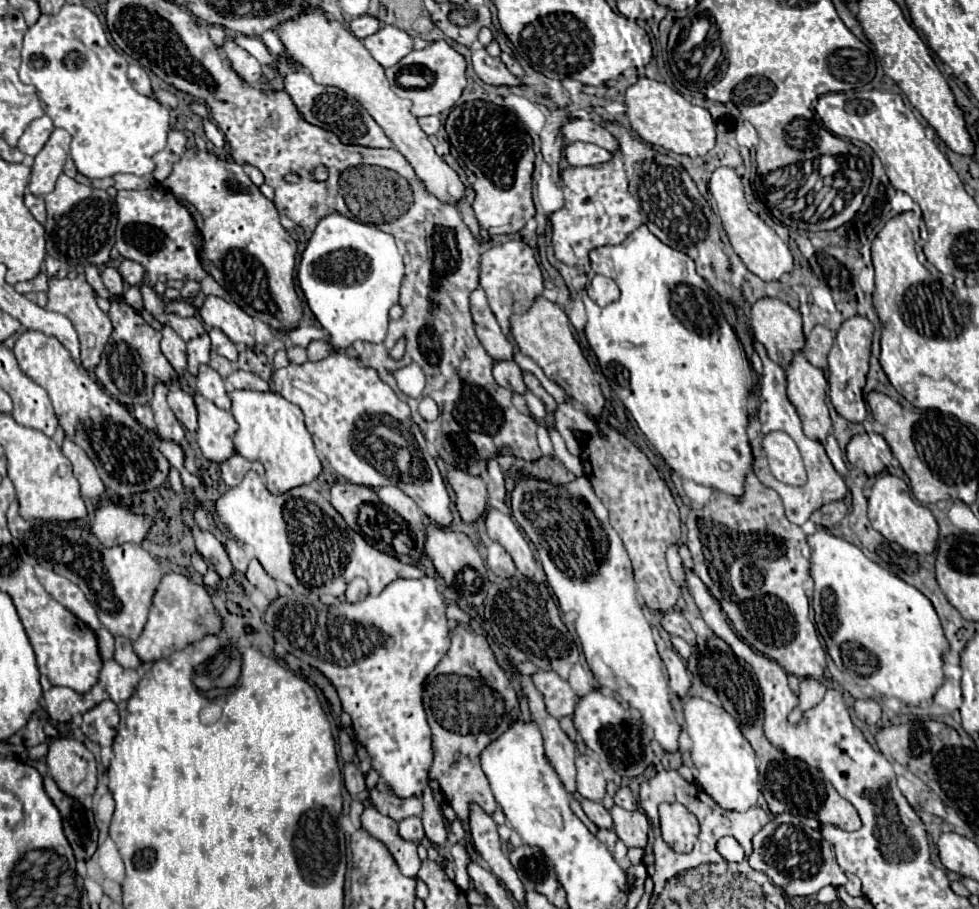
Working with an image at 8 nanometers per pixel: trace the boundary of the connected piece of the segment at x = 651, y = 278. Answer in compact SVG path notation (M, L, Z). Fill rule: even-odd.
M643 224L619 246L593 250L591 272L587 276L593 278L593 274L613 278L621 290L621 298L603 308L583 294L587 308L585 336L599 358L611 390L621 398L647 440L681 478L741 498L745 476L753 466L747 438L747 396L755 386L753 370L719 302L711 296L711 288L697 276L693 260L663 244Z

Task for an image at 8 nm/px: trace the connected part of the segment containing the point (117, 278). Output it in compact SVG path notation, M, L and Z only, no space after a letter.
M107 266L107 268L103 268L101 270L101 278L103 278L103 284L105 284L105 288L111 292L111 294L123 294L123 278L121 278L121 274L115 270L115 268L111 268L111 266Z

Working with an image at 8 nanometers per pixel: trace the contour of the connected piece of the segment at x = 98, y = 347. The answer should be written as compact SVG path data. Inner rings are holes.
M77 274L75 278L51 278L49 280L49 290L47 290L47 310L51 312L59 312L59 314L65 314L77 334L79 334L79 344L81 344L81 366L83 370L93 370L97 364L99 364L99 358L101 358L101 352L103 352L103 346L105 342L109 340L113 328L111 328L111 322L107 318L105 312L99 310L97 302L95 302L95 294L93 294L93 288L87 284L85 280L85 274Z

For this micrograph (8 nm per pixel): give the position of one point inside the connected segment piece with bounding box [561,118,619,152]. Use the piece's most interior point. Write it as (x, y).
(579, 130)

